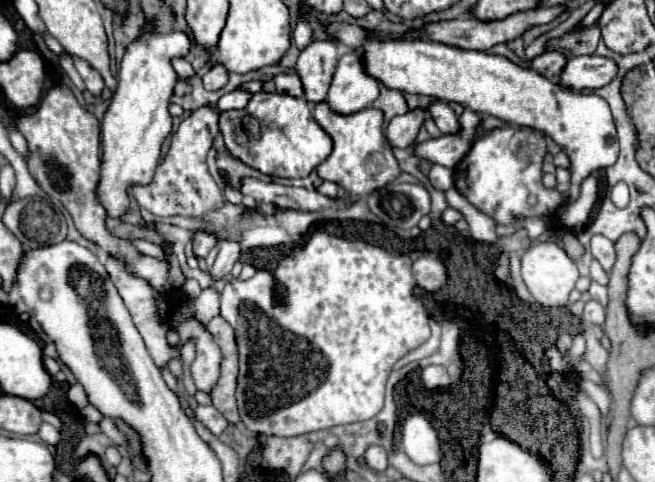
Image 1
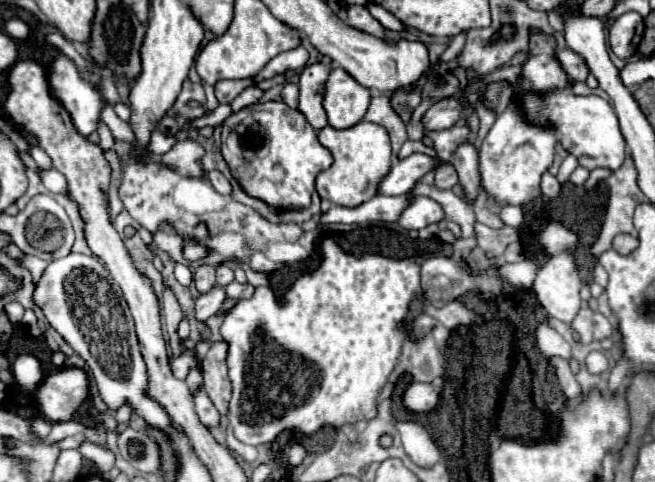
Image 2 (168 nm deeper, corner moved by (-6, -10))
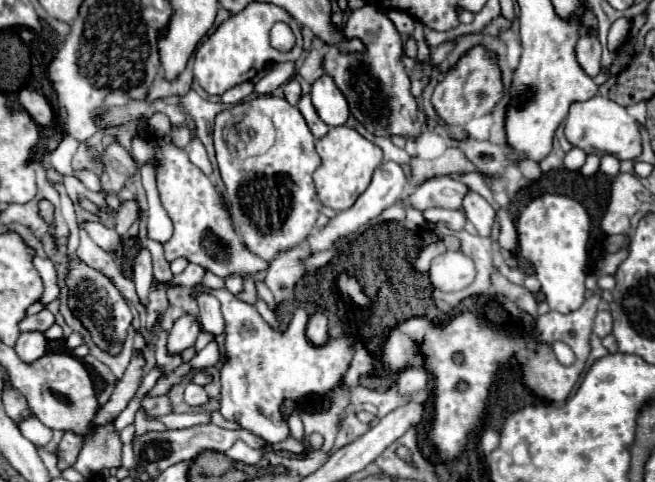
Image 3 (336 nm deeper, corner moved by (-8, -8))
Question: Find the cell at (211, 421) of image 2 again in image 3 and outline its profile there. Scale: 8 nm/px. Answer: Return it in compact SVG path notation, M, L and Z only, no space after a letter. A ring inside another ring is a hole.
M188 383L186 389L184 389L184 401L188 405L194 405L194 407L200 407L208 401L208 393L204 391L204 387L200 385L194 385L194 383Z

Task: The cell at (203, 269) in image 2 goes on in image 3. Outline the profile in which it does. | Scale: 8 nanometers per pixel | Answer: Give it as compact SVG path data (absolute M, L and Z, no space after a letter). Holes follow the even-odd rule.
M200 295L198 297L200 307L200 327L202 331L208 331L210 335L218 337L224 333L224 319L220 313L220 303L212 295Z

